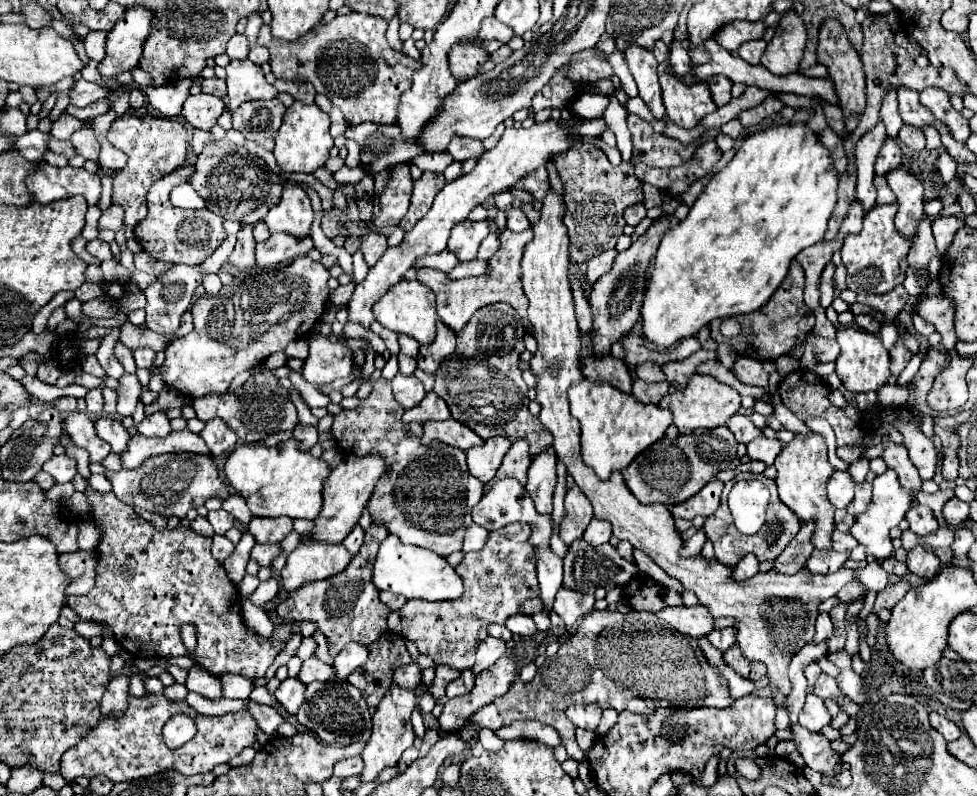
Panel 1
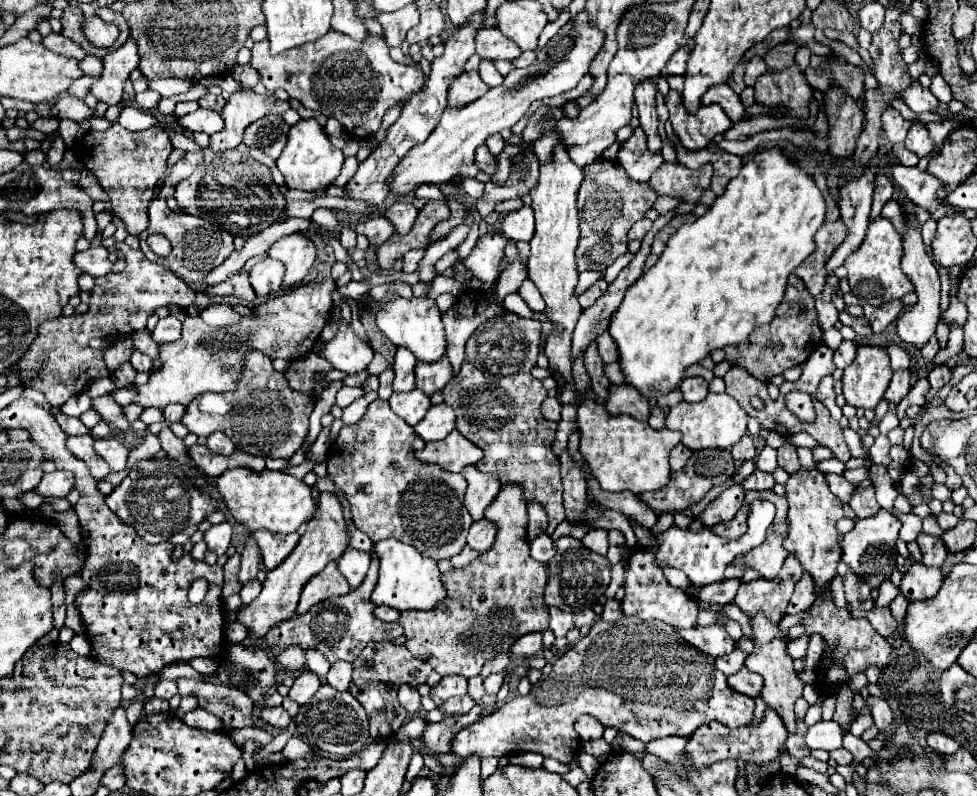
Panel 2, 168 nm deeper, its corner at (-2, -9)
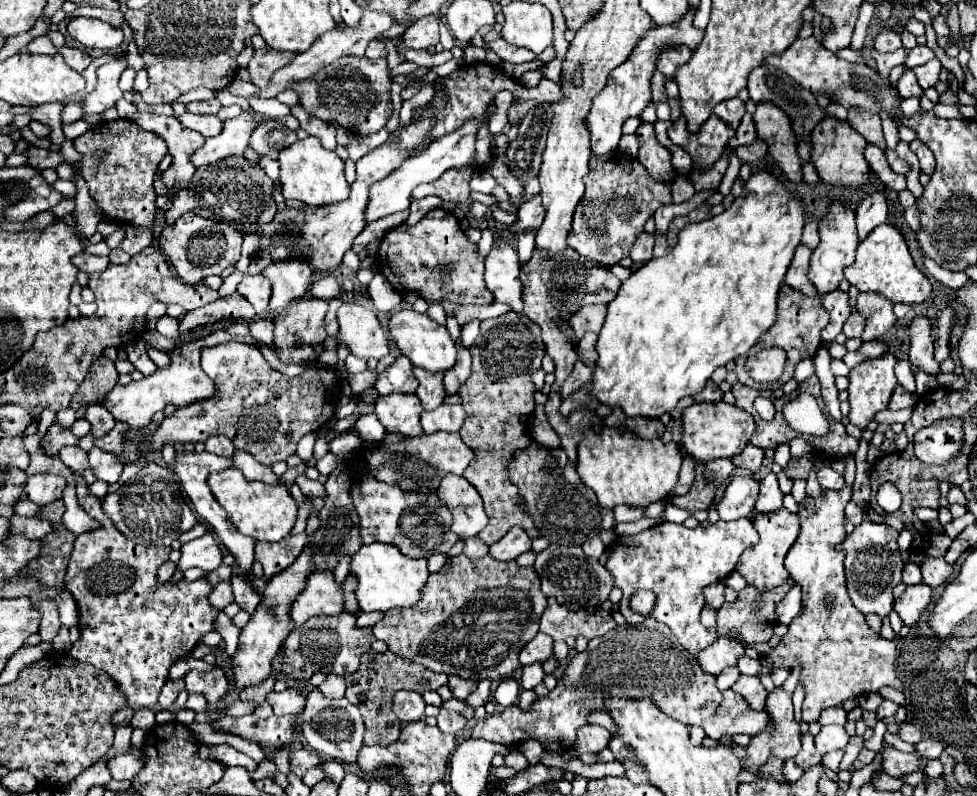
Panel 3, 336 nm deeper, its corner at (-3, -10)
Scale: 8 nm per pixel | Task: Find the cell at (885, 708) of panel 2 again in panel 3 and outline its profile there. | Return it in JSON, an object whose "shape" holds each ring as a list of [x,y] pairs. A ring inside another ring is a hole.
{"shape":[[[883,742],[883,746],[881,746],[881,756],[883,756],[883,770],[885,770],[889,776],[893,776],[893,778],[897,778],[897,776],[901,776],[901,774],[905,774],[905,772],[915,772],[915,770],[919,770],[919,760],[917,760],[917,756],[913,756],[913,754],[903,754],[903,752],[899,752],[893,744]]]}

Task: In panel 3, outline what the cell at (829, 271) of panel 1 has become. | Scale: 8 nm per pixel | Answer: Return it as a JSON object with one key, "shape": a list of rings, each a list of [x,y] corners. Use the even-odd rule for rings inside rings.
{"shape":[[[833,290],[821,296],[823,308],[829,312],[831,320],[827,324],[827,328],[823,330],[823,342],[827,340],[835,340],[835,336],[841,332],[845,320],[851,314],[851,306],[849,306],[849,296],[843,290]]]}

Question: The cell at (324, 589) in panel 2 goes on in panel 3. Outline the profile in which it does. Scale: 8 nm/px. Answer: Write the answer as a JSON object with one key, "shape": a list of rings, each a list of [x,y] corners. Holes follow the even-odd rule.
{"shape":[[[331,570],[313,572],[305,584],[305,590],[291,606],[291,620],[299,626],[315,614],[339,614],[343,604],[343,584],[335,580],[335,574]]]}

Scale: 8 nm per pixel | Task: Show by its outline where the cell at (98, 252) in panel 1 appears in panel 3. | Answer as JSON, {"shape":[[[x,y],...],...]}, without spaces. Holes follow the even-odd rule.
{"shape":[[[81,252],[77,256],[71,258],[71,262],[87,272],[87,274],[95,274],[95,272],[105,272],[109,268],[109,258],[107,256],[93,256],[93,254],[87,254],[87,252]]]}

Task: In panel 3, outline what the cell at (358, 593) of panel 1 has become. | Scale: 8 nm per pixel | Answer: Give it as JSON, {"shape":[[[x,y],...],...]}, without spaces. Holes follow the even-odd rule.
{"shape":[[[343,610],[335,616],[313,616],[301,628],[291,630],[285,646],[273,660],[273,670],[283,674],[287,680],[309,680],[313,672],[321,670],[325,674],[353,674],[359,668],[359,656],[371,648],[373,630],[357,626],[357,612]]]}

